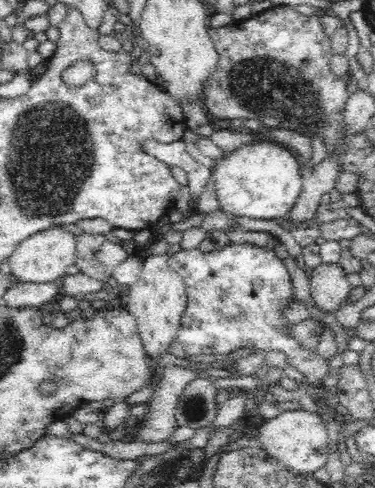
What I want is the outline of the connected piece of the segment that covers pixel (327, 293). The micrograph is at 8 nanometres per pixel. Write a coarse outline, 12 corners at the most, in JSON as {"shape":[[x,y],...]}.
{"shape":[[339,263],[318,265],[309,285],[316,308],[333,314],[350,302]]}

